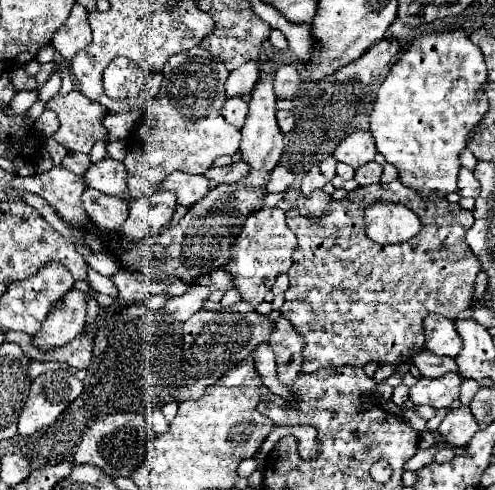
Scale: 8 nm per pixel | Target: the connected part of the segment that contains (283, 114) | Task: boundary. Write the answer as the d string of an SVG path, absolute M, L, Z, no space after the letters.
M279 110L277 112L277 124L283 130L283 134L287 134L289 130L295 128L295 114L291 110Z

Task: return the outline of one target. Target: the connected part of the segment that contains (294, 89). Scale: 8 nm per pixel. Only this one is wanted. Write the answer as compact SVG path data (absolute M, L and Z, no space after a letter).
M291 64L279 66L279 70L277 70L277 74L275 74L275 80L273 80L273 86L275 86L277 98L291 100L291 98L299 96L301 80L299 80L297 70L295 70Z

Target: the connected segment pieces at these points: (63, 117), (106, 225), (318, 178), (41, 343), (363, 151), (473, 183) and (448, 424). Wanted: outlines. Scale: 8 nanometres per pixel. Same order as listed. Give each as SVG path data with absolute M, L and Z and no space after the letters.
M73 90L65 96L57 94L53 96L51 100L45 102L45 108L47 110L53 110L57 116L59 116L59 130L53 134L53 138L65 146L67 150L71 152L83 152L83 154L89 154L93 144L99 142L99 140L107 140L107 128L103 126L103 118L107 116L107 108L103 108L97 100L91 100L87 96L83 96L79 90Z
M87 188L83 194L83 206L103 232L113 232L127 220L127 202L119 200L119 196L107 196Z
M311 166L311 168L309 168L309 172L305 174L303 182L301 182L301 190L303 190L303 194L305 194L305 196L309 196L313 190L323 188L325 184L327 184L327 180L325 180L325 176L321 174L319 166Z
M71 290L63 296L63 308L51 312L43 322L43 330L33 336L35 348L61 348L83 332L87 294Z
M359 130L349 134L333 152L333 156L343 162L349 164L351 168L359 168L367 162L371 162L375 158L377 150L375 150L375 142L369 130Z
M461 168L461 172L459 172L457 194L459 196L469 196L469 198L477 198L479 196L479 180L467 168Z
M459 406L457 410L449 410L439 426L439 434L451 446L463 446L467 440L479 430L471 410L467 406Z

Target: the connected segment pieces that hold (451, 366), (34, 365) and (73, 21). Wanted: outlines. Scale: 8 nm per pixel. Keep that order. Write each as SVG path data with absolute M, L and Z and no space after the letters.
M423 350L415 356L415 366L421 368L421 376L435 378L447 372L458 372L458 366L454 358L448 356L431 356L429 350Z
M31 362L29 364L29 376L31 376L31 380L35 380L39 374L45 374L45 372L57 370L57 368L67 368L67 364L57 364L57 362Z
M75 4L65 24L53 34L53 48L63 54L65 60L71 60L79 50L91 42L91 30L87 28L87 12Z

